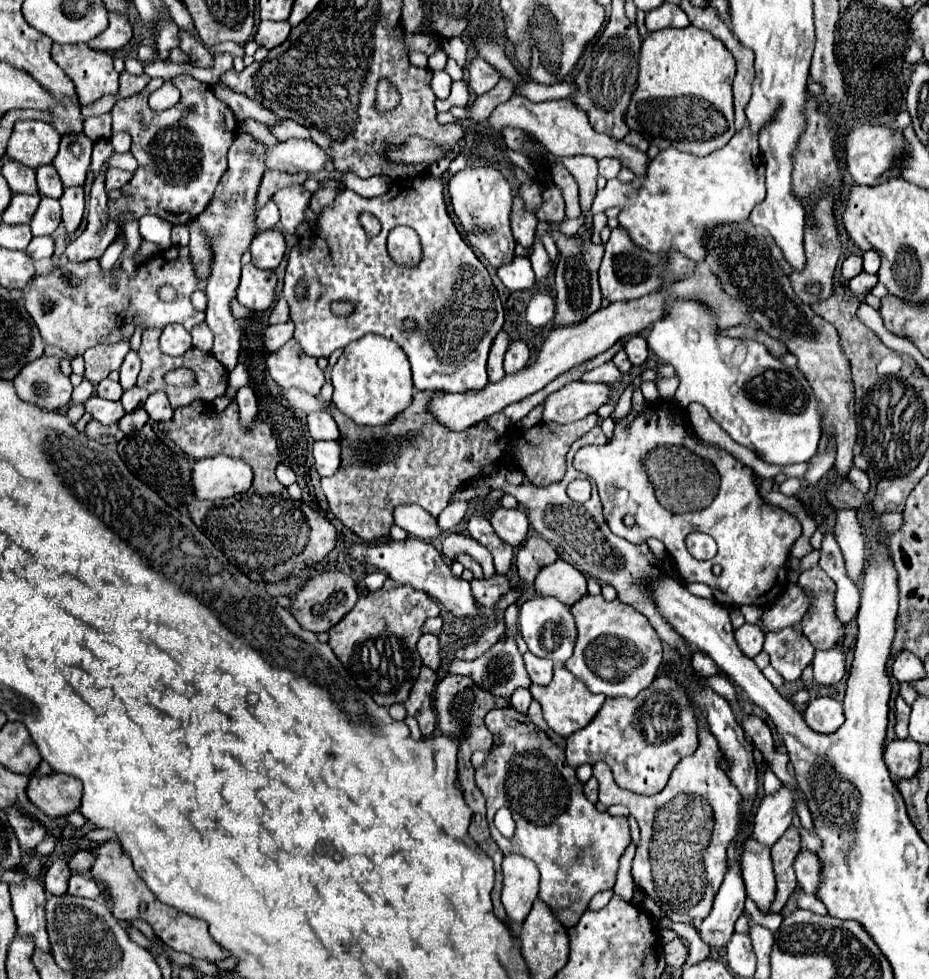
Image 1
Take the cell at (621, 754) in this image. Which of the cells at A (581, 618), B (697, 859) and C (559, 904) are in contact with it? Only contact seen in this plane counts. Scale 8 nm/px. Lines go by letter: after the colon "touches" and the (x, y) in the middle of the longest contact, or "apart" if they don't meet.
A: touches (635, 695)
B: touches (668, 778)
C: touches (566, 762)

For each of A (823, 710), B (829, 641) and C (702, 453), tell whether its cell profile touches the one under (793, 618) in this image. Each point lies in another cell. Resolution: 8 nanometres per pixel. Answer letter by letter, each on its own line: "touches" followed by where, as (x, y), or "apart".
A: apart
B: touches (808, 597)
C: touches (777, 597)

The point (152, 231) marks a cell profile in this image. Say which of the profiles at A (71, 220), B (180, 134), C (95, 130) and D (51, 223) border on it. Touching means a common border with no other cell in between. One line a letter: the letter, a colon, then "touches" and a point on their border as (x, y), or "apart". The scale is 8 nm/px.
A: apart
B: touches (157, 215)
C: apart
D: apart

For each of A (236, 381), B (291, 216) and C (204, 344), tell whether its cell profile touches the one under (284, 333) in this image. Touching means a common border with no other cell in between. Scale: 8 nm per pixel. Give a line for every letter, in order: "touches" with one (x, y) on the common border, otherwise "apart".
A: apart
B: apart
C: apart

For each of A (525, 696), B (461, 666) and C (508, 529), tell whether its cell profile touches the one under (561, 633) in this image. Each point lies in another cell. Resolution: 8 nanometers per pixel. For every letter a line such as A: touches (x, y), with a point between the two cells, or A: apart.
A: apart
B: touches (517, 619)
C: apart

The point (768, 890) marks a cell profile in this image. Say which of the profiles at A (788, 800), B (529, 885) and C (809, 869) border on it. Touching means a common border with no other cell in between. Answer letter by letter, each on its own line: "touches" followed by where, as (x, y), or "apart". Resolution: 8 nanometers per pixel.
A: touches (760, 843)
B: apart
C: apart

